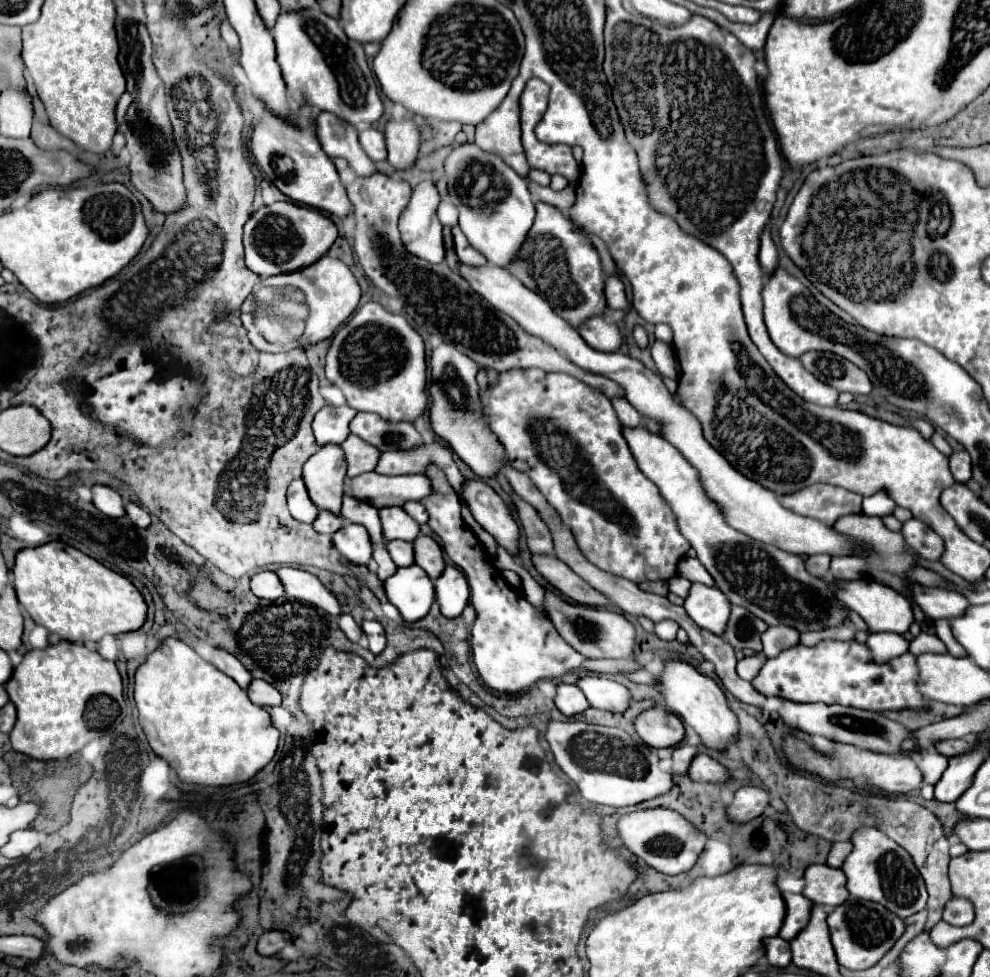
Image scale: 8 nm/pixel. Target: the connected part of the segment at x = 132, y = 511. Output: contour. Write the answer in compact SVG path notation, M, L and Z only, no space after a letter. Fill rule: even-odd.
M128 502L126 504L126 514L132 518L132 522L138 528L146 528L150 524L150 514L142 506L138 506L136 502Z

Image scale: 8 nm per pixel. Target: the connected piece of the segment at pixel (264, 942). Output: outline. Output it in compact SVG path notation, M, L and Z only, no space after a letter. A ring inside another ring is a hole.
M266 930L264 934L260 934L256 950L262 956L272 956L272 954L278 954L286 944L290 944L290 934L288 932Z

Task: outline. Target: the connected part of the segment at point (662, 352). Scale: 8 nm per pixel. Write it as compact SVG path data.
M656 340L652 344L652 358L656 362L656 368L662 376L666 378L672 378L676 380L680 376L680 366L678 366L678 360L676 360L676 354L672 350L670 344L662 342L662 340Z

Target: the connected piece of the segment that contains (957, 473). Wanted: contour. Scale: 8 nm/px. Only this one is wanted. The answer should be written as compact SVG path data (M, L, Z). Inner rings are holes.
M956 450L950 456L950 470L952 476L956 478L956 482L968 482L972 472L970 472L970 456L966 454L966 450Z

